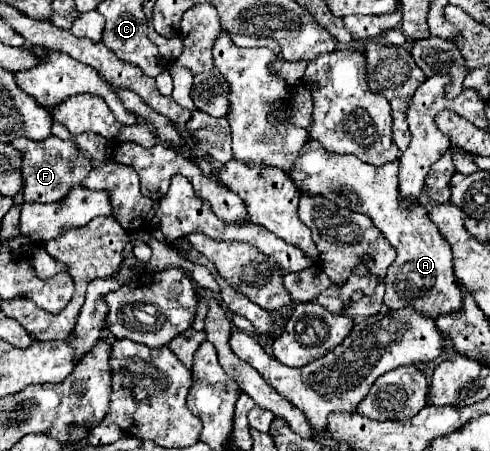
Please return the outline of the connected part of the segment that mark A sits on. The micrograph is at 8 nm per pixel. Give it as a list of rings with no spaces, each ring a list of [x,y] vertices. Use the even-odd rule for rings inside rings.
[[[307,142],[299,152],[297,164],[293,164],[289,178],[295,182],[301,194],[319,194],[327,200],[333,200],[341,208],[367,214],[381,234],[391,242],[391,246],[397,250],[397,258],[385,276],[387,292],[383,304],[389,310],[411,306],[417,312],[429,314],[433,318],[455,312],[461,308],[461,290],[453,274],[451,248],[447,240],[441,238],[437,226],[429,220],[429,214],[419,200],[413,200],[411,206],[401,204],[397,170],[397,162],[377,168],[357,160],[351,154],[325,152],[321,144]]]

